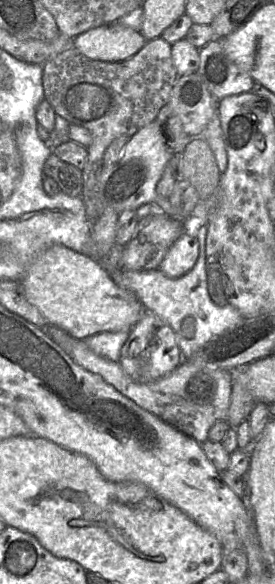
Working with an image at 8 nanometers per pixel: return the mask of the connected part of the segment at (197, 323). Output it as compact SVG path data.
M203 224L197 234L199 254L192 269L179 278L170 278L159 269L130 271L124 269L124 279L135 292L145 309L156 313L173 329L183 359L191 359L207 343L220 337L243 322L241 313L230 303L217 306L208 292L206 274L207 224Z

